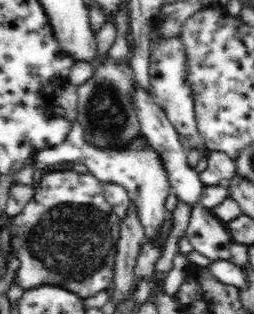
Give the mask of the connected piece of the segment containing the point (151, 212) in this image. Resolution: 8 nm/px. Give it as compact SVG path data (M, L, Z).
M74 121L66 140L56 144L56 146L38 150L34 161L34 170L40 169L43 172L51 170L54 164L80 162L80 164L87 166L89 172L99 178L102 183L120 185L122 189L126 189L130 193L132 202L135 202L135 206L139 208L140 223L142 223L147 240L152 241L152 243L159 243L160 228L170 215L166 211L165 204L172 191L168 176L166 176L165 170L161 166L160 157L156 156L156 152L153 152L152 148L149 148L148 141L140 138L124 150L96 148L96 146L89 145L84 141L84 132L80 128L80 123Z

